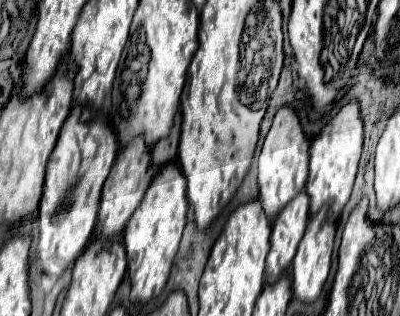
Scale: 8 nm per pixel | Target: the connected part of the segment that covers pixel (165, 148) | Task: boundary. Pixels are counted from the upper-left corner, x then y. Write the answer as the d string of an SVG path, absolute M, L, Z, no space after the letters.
M179 115L175 117L175 125L171 129L171 135L167 139L159 139L159 143L155 143L155 147L151 147L151 157L157 167L177 159L177 145L179 145L177 133L179 133Z

